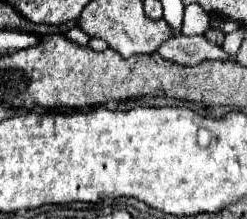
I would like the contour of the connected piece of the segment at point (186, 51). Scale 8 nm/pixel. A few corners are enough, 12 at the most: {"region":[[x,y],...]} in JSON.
{"region":[[204,36],[172,38],[156,50],[162,58],[195,66],[226,60]]}

